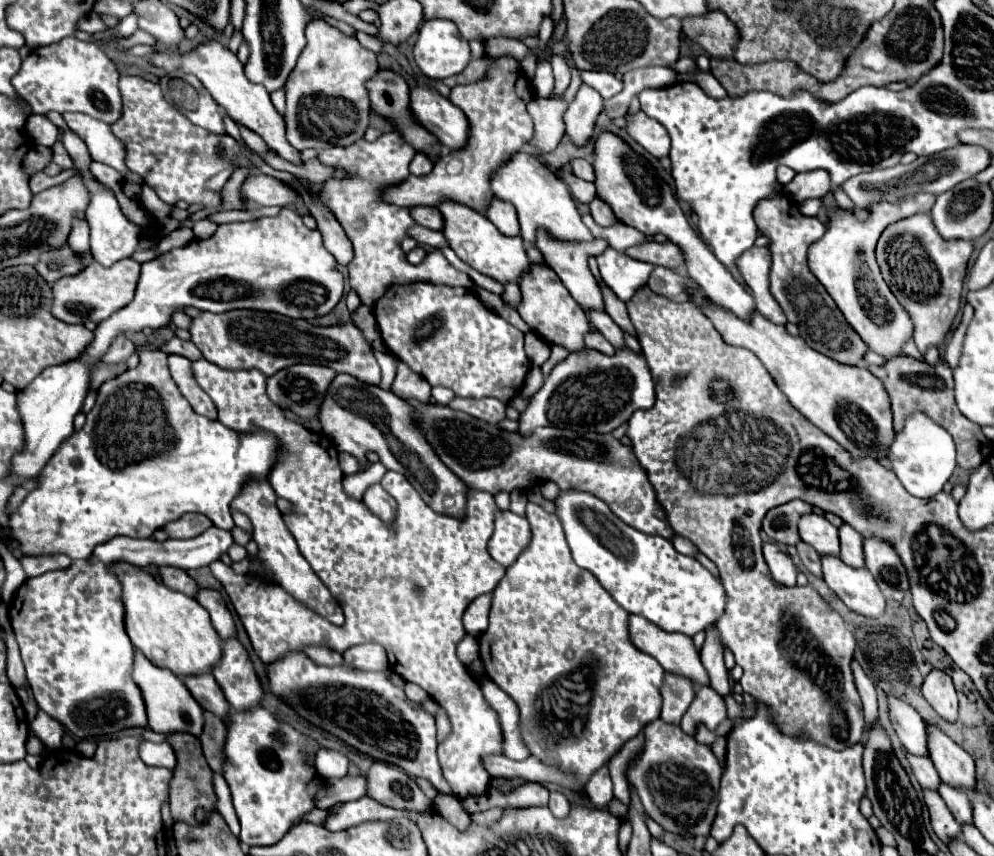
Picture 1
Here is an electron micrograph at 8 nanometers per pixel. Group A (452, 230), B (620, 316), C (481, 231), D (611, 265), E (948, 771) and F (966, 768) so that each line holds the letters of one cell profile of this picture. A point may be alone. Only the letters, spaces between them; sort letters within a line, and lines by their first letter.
A C
B
D
E F

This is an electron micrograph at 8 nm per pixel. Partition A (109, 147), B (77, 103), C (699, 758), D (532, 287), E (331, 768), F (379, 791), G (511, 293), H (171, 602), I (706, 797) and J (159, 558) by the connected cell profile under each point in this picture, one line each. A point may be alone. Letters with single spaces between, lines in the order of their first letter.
A
B
C I
D
E
F
G
H
J

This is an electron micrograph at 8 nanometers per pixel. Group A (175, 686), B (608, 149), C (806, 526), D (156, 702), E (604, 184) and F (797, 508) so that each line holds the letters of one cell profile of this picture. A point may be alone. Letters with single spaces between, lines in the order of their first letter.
A D
B E
C
F

